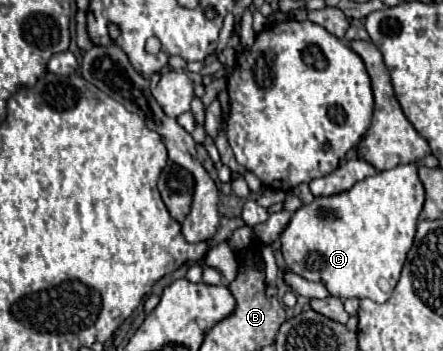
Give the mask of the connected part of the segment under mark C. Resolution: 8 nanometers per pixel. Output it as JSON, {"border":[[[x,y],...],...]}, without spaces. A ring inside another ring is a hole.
{"border":[[[415,163],[397,165],[395,169],[381,171],[375,177],[367,177],[359,181],[351,191],[331,197],[315,197],[309,205],[303,205],[293,213],[287,229],[281,233],[283,259],[293,273],[305,277],[307,281],[321,281],[333,297],[367,297],[375,303],[385,303],[401,277],[405,257],[413,245],[423,203],[425,189],[421,185],[421,179],[417,177]]]}

